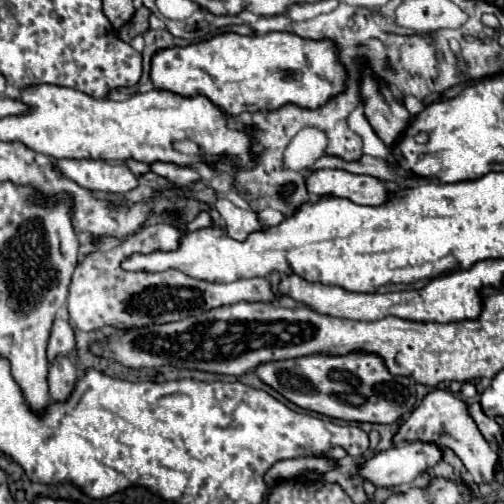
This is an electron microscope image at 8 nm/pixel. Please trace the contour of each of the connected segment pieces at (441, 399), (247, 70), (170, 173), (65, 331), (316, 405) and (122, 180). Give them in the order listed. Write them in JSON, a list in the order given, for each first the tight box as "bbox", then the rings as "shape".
[{"bbox":[392,390,498,484],"shape":[[[448,390],[430,392],[422,400],[422,404],[408,416],[408,420],[398,428],[398,432],[392,436],[392,442],[398,446],[402,442],[428,442],[442,448],[450,448],[464,462],[466,470],[470,472],[476,484],[482,484],[482,482],[492,484],[496,478],[496,472],[494,472],[494,464],[498,462],[496,450],[492,450],[490,444],[486,444],[484,436],[478,432],[478,428],[474,428],[474,420],[466,416],[466,402],[460,396],[450,394]]]},{"bbox":[150,32,344,116],"shape":[[[270,32],[264,36],[218,34],[210,40],[184,48],[164,48],[152,58],[150,80],[154,88],[180,96],[206,96],[226,116],[242,112],[278,110],[284,104],[318,108],[326,104],[344,80],[338,64],[338,50],[330,40],[304,40],[290,32]]]},{"bbox":[150,162,200,186],"shape":[[[152,162],[150,170],[168,178],[168,180],[172,180],[174,184],[180,184],[180,186],[192,186],[200,178],[198,172],[194,172],[192,168],[170,164],[170,162]]]},{"bbox":[48,320,74,360],"shape":[[[54,320],[50,340],[48,340],[48,360],[54,360],[58,354],[72,354],[74,352],[74,332],[68,320]]]},{"bbox":[256,352,416,424],"shape":[[[352,352],[346,356],[304,356],[294,360],[280,360],[262,364],[256,368],[262,382],[278,390],[284,398],[300,408],[320,412],[330,418],[346,422],[370,422],[370,424],[394,424],[404,414],[410,414],[416,406],[414,380],[392,376],[382,358],[364,352]]]},{"bbox":[56,160,138,194],"shape":[[[56,160],[56,166],[76,184],[92,192],[124,194],[138,186],[138,178],[128,166],[112,166],[104,160]]]}]

